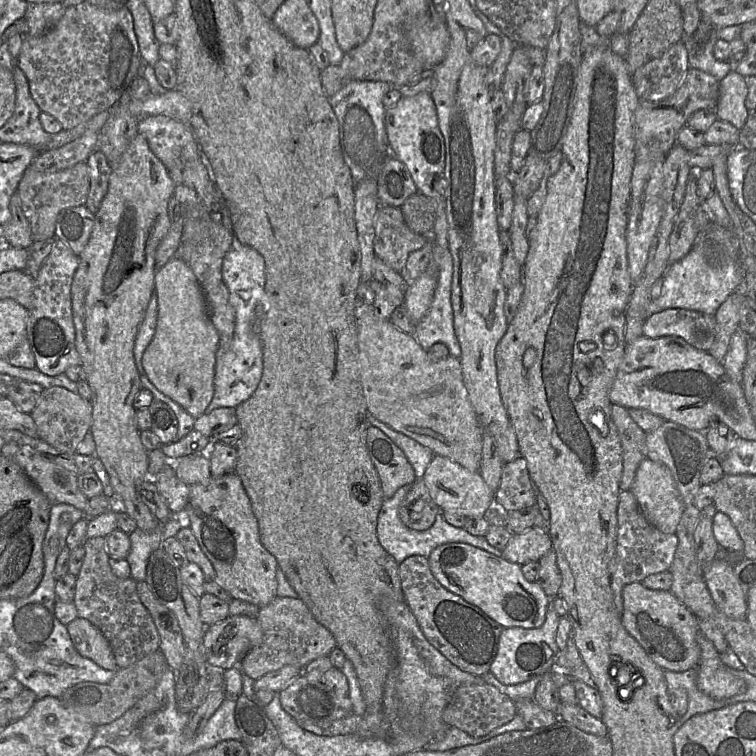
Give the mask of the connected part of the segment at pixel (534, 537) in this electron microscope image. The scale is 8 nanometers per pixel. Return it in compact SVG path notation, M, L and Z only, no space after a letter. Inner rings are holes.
M534 526L524 532L513 534L502 550L502 557L509 562L523 565L538 561L551 548L552 542L546 529Z

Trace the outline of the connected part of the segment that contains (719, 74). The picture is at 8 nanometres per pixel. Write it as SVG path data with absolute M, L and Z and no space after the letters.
M701 18L697 30L682 41L688 52L690 67L711 74L719 82L734 69L727 61L714 57L714 45L718 41L720 29L709 20Z

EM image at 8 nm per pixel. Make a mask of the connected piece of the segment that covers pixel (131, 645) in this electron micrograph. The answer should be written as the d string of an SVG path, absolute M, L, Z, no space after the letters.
M86 538L82 546L85 556L77 575L73 600L78 617L88 620L100 629L112 647L117 668L127 668L160 650L157 628L137 594L137 581L131 577L123 580L113 574L109 565L110 556L106 551L106 539Z

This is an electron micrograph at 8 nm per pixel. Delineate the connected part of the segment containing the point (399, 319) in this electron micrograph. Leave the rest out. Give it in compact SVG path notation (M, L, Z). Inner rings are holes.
M435 246L432 257L432 260L438 265L438 280L428 312L417 324L414 324L405 305L401 304L391 314L390 321L401 331L412 334L423 349L428 350L434 343L441 342L447 346L449 355L460 358L461 348L454 331L453 310L451 305L452 256L449 252L449 248Z

